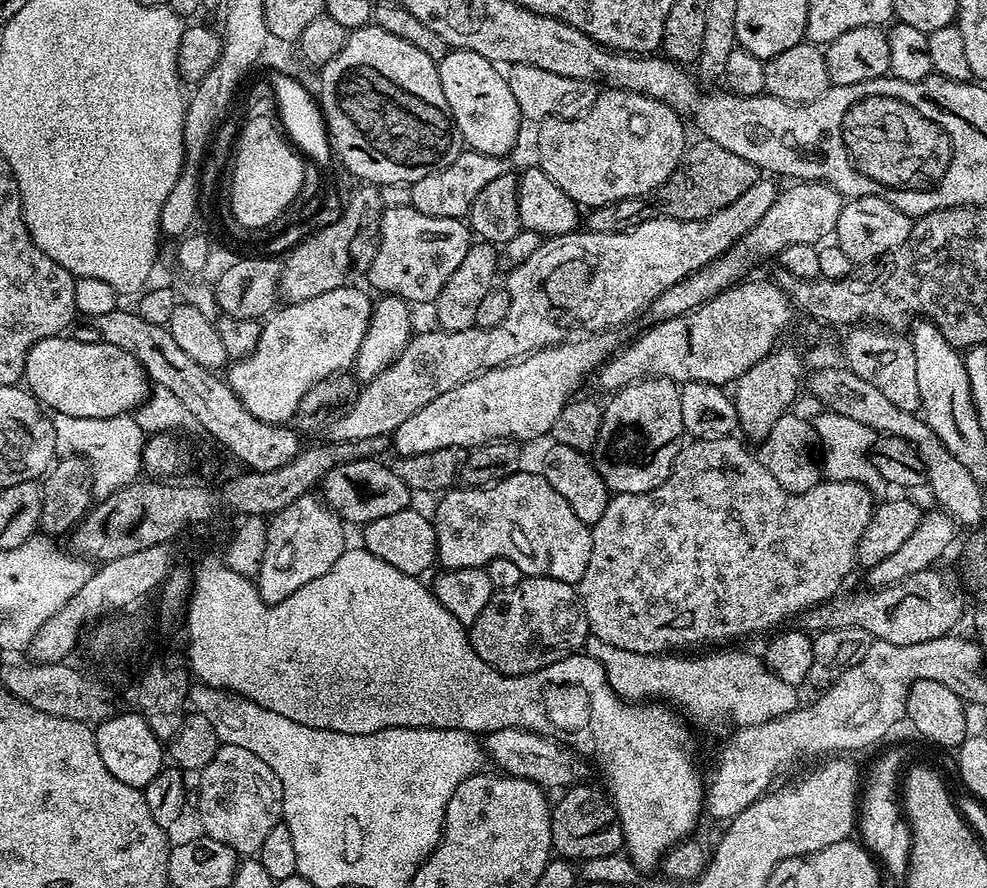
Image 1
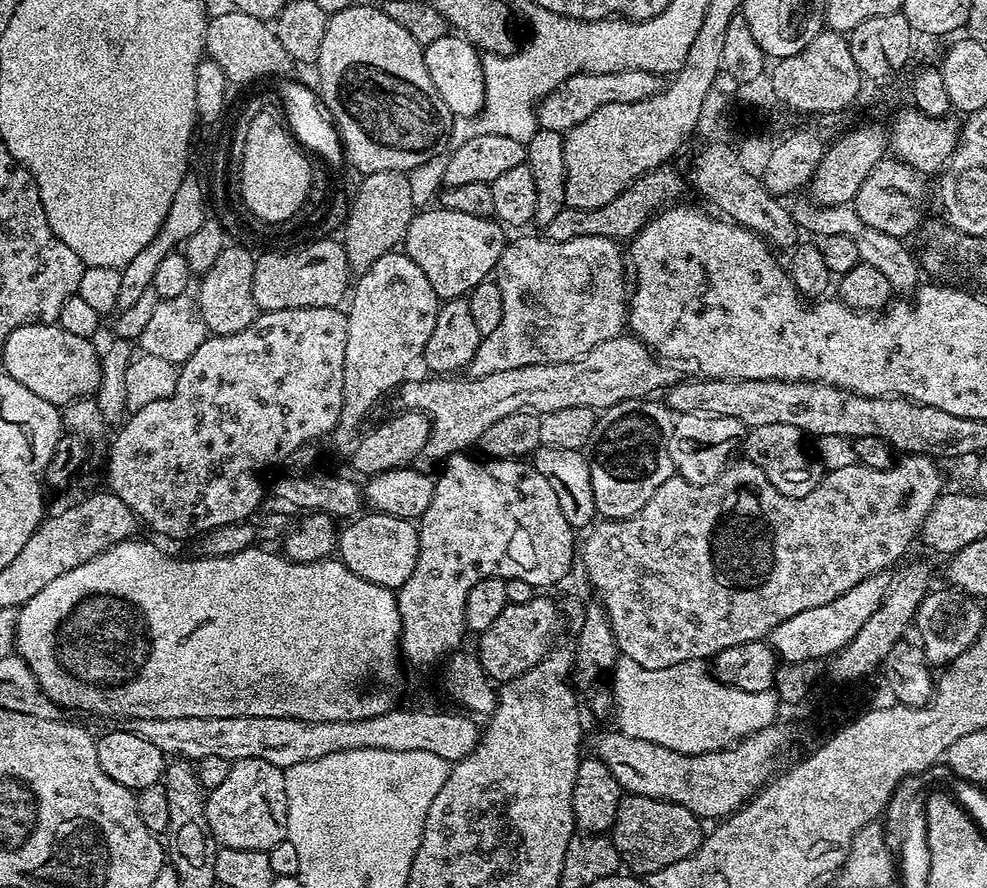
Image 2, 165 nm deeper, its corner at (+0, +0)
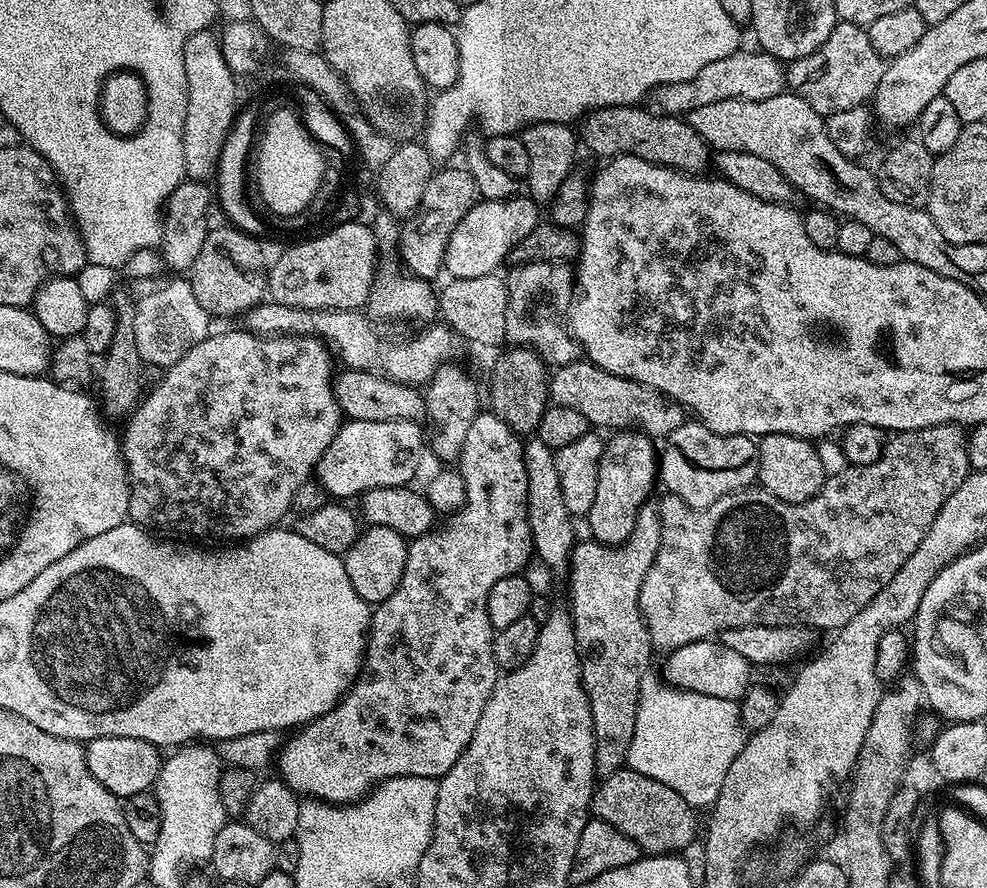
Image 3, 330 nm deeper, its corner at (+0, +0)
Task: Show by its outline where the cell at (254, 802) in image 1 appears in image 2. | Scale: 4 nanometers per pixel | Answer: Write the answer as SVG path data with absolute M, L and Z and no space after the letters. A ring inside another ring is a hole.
M262 758L235 761L226 778L207 793L204 809L219 847L268 853L278 842L288 839L285 769L262 762Z

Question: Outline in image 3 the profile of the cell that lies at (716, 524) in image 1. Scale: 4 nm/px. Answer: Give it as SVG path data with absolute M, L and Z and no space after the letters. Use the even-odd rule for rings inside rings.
M961 425L926 426L903 433L902 438L897 440L900 440L897 444L885 443L878 462L870 462L870 466L849 466L842 470L842 474L827 477L822 490L818 490L818 494L814 494L814 498L806 502L797 504L782 502L782 498L774 498L774 494L770 494L759 486L739 488L736 492L718 498L718 502L705 508L691 508L686 502L682 502L682 498L664 494L664 497L658 500L660 525L662 526L660 549L642 582L640 591L640 613L646 622L646 630L652 639L653 649L660 651L661 648L661 653L667 654L678 650L678 646L690 646L690 642L719 637L721 632L730 630L734 626L799 624L813 630L819 630L819 628L839 630L842 626L846 626L846 622L850 622L850 618L854 618L854 614L858 614L858 610L862 610L862 606L866 606L866 602L870 602L870 598L874 598L874 594L878 594L878 590L882 590L882 586L886 586L886 582L890 582L890 578L894 578L894 574L902 570L902 562L906 562L906 558L910 558L910 554L918 550L918 542L926 538L926 530L930 530L934 518L938 518L938 510L946 506L946 498L950 498L950 494L954 494L954 490L962 486L962 482L968 477L970 471L968 437Z

